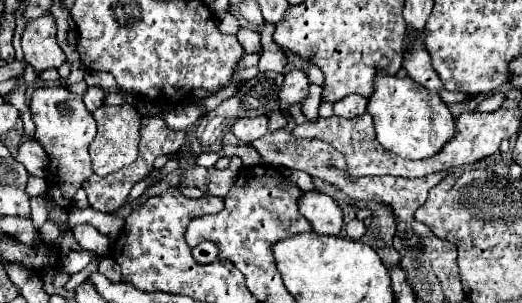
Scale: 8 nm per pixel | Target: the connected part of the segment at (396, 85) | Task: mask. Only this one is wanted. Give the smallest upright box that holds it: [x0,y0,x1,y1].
[367,73,457,159]

